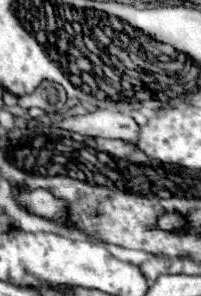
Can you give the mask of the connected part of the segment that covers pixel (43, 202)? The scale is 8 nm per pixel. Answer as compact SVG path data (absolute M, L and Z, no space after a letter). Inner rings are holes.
M38 188L34 192L26 192L26 190L16 190L18 202L20 206L24 206L28 212L48 218L48 220L56 220L60 224L66 224L66 212L64 212L64 204L62 200L54 198L50 192Z

